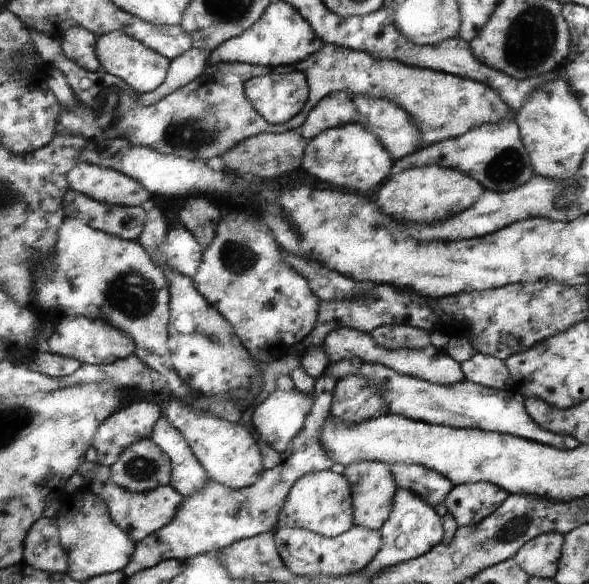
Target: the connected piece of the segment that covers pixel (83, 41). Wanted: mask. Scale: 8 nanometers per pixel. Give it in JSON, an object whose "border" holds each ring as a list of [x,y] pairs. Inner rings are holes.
{"border":[[[73,26],[67,32],[67,40],[61,44],[65,56],[87,72],[101,70],[99,60],[94,51],[96,43],[94,34],[89,30]]]}

